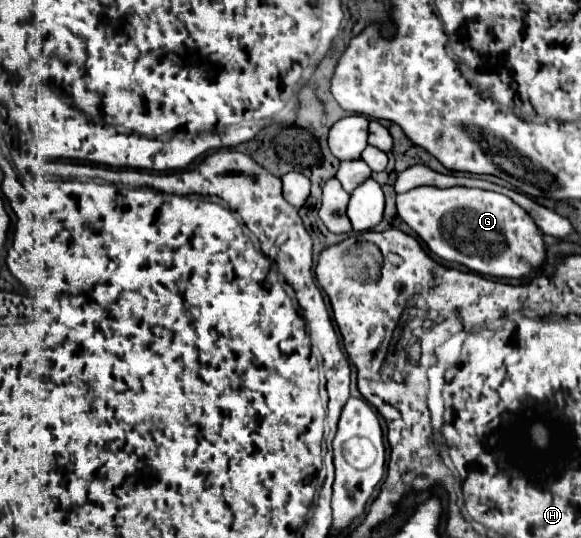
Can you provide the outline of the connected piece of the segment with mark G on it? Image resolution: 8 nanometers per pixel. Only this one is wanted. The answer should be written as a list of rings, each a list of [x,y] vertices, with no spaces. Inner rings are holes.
[[[419,186],[397,196],[399,216],[415,230],[427,248],[441,260],[467,266],[471,272],[493,278],[525,278],[531,268],[547,260],[543,230],[509,196],[477,188]],[[461,230],[467,230],[459,236]]]

